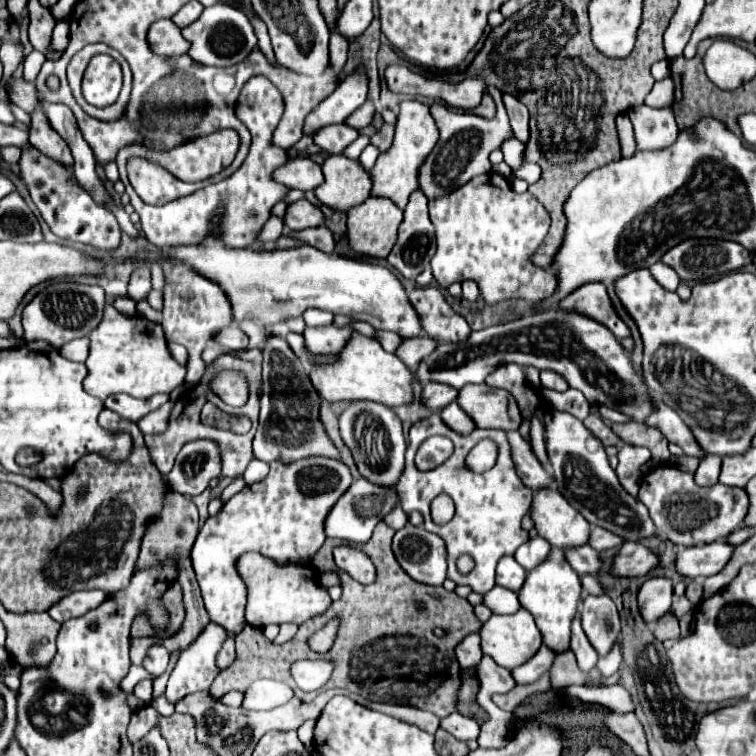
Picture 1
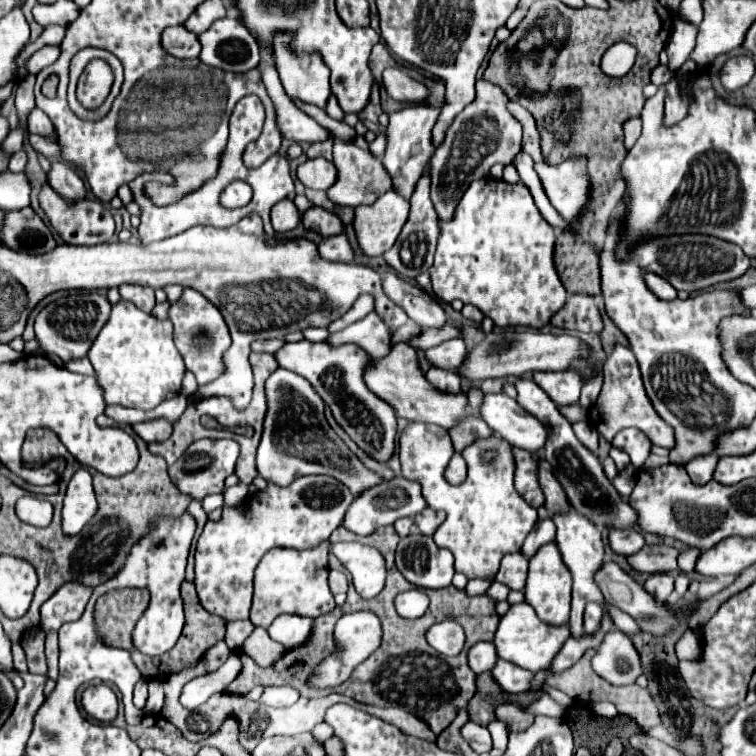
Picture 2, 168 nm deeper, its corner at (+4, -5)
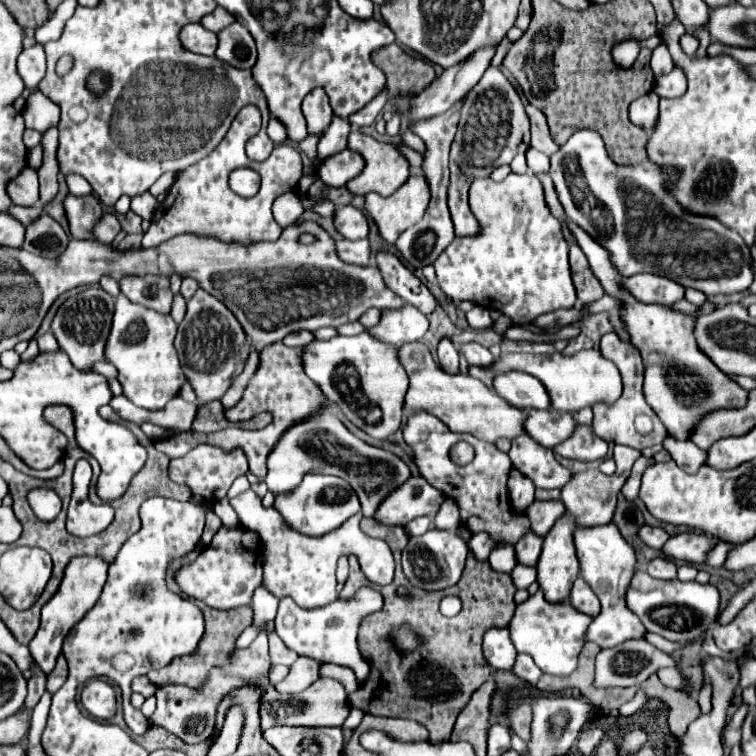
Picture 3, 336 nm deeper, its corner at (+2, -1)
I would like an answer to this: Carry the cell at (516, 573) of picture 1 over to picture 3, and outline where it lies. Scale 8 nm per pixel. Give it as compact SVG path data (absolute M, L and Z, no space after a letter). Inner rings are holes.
M533 532L523 536L523 540L519 540L519 544L515 544L517 562L523 566L535 566L537 558L541 554L541 544L543 544L543 538L535 536Z

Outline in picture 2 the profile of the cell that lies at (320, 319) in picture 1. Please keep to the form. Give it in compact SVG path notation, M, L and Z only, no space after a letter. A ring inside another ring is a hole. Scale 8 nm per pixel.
M363 294L363 296L353 304L353 308L351 308L345 316L341 316L339 320L331 322L331 324L327 326L327 330L329 330L329 332L339 332L339 330L343 330L345 326L349 326L349 324L365 318L371 310L373 310L373 296Z

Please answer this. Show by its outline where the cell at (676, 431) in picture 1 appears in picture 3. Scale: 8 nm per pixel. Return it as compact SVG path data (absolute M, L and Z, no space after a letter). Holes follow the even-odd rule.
M609 332L601 338L601 354L611 360L623 378L623 394L617 402L613 404L605 404L605 402L597 402L593 406L593 432L595 436L603 438L605 442L617 442L617 444L625 444L637 450L643 450L647 446L653 444L661 444L667 438L667 430L663 428L661 420L655 416L653 408L645 402L643 396L643 362L641 362L641 354L639 350L627 342L621 340L615 332Z

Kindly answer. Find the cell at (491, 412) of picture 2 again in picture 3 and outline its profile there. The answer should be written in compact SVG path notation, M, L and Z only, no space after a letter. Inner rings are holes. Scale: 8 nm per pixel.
M527 408L525 412L527 420L523 422L523 428L527 436L531 436L545 448L555 448L573 434L575 420L567 412L555 412L555 410L543 412L535 408Z

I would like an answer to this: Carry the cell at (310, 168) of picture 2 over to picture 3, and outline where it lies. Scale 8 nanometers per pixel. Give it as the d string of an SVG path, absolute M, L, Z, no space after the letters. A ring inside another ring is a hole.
M343 150L323 160L317 168L317 176L327 186L345 186L345 182L355 178L361 172L361 168L363 158L357 152Z

